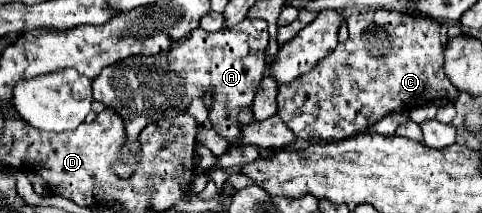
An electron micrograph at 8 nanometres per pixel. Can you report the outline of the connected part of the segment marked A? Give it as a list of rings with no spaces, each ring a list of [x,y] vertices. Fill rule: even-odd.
[[[243,20],[241,24],[219,32],[205,32],[203,28],[195,28],[185,36],[185,40],[173,42],[163,54],[125,58],[123,62],[115,62],[107,66],[107,70],[101,70],[99,78],[93,80],[93,98],[105,106],[111,106],[123,118],[127,132],[127,144],[123,146],[119,154],[121,160],[115,162],[113,172],[121,178],[127,178],[137,170],[139,132],[151,124],[153,118],[159,118],[159,112],[161,118],[179,116],[193,98],[203,98],[205,92],[211,92],[215,98],[209,112],[215,132],[225,140],[235,142],[235,138],[239,138],[237,114],[241,108],[253,104],[253,94],[257,92],[257,86],[263,80],[263,72],[267,68],[267,44],[267,22]]]

